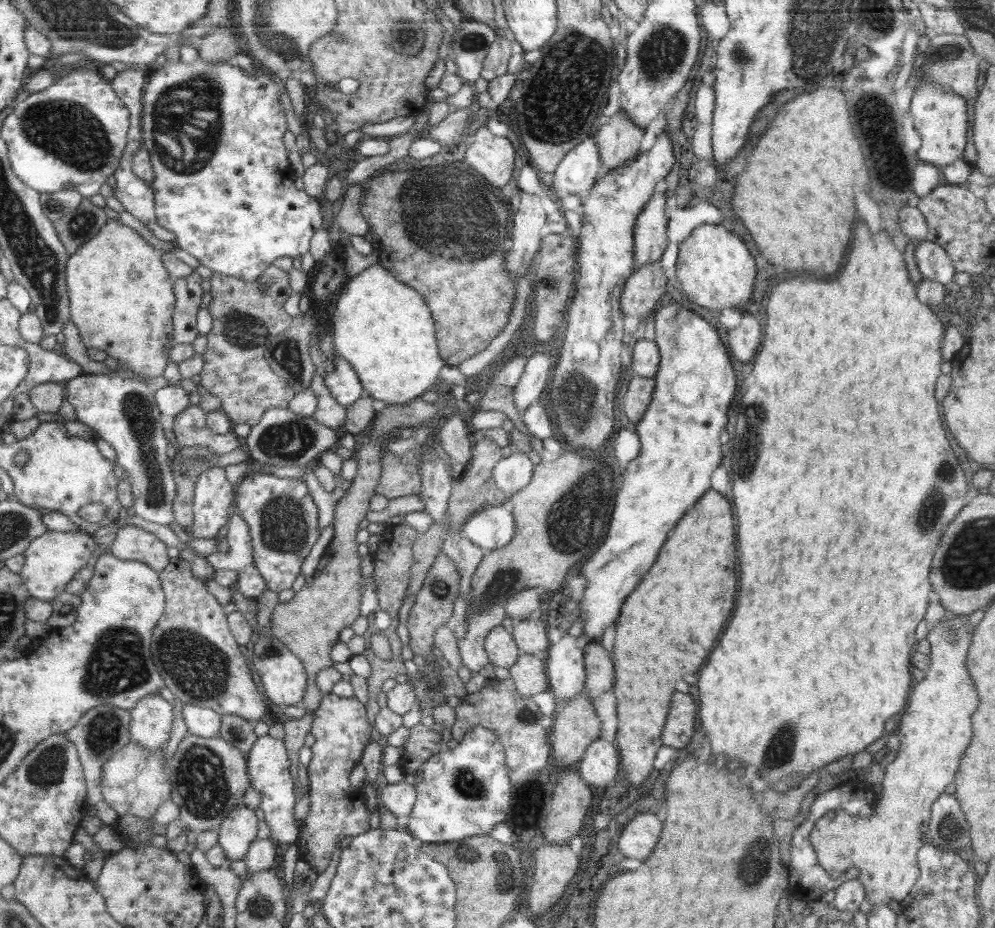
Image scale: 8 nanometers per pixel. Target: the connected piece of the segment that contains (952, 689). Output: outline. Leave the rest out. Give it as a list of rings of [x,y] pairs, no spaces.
[[[950,615],[948,618],[944,618],[944,620],[937,622],[935,625],[929,628],[928,634],[926,636],[926,640],[930,642],[930,666],[925,671],[925,676],[922,680],[914,682],[914,690],[910,692],[910,698],[908,698],[908,706],[906,706],[906,710],[902,710],[899,715],[899,722],[896,730],[896,736],[898,736],[900,741],[900,747],[898,748],[898,754],[896,754],[896,758],[894,758],[894,762],[890,762],[888,766],[886,766],[886,774],[884,776],[884,782],[882,782],[882,797],[876,799],[876,810],[874,810],[874,814],[872,816],[866,817],[858,817],[847,814],[844,810],[830,810],[827,814],[819,819],[815,826],[812,827],[810,840],[812,846],[814,847],[815,853],[817,854],[818,862],[820,866],[826,870],[826,872],[832,877],[838,877],[843,874],[843,871],[849,869],[850,867],[856,867],[859,870],[858,882],[862,884],[864,888],[866,898],[870,901],[872,905],[877,904],[887,904],[888,900],[896,900],[896,902],[902,903],[910,890],[916,884],[919,877],[919,868],[917,861],[917,852],[923,843],[923,838],[928,838],[927,830],[929,829],[929,822],[931,818],[931,807],[935,803],[935,800],[944,793],[946,787],[950,785],[950,782],[954,780],[954,774],[956,774],[956,770],[958,770],[958,766],[960,766],[960,758],[962,758],[962,754],[966,752],[966,748],[968,748],[968,744],[970,744],[970,738],[972,738],[972,714],[976,712],[976,708],[978,708],[978,694],[976,694],[976,688],[974,688],[974,684],[972,684],[972,680],[970,680],[970,674],[968,674],[968,670],[966,670],[966,662],[967,652],[971,643],[971,638],[973,635],[974,626],[969,623],[968,615]]]

